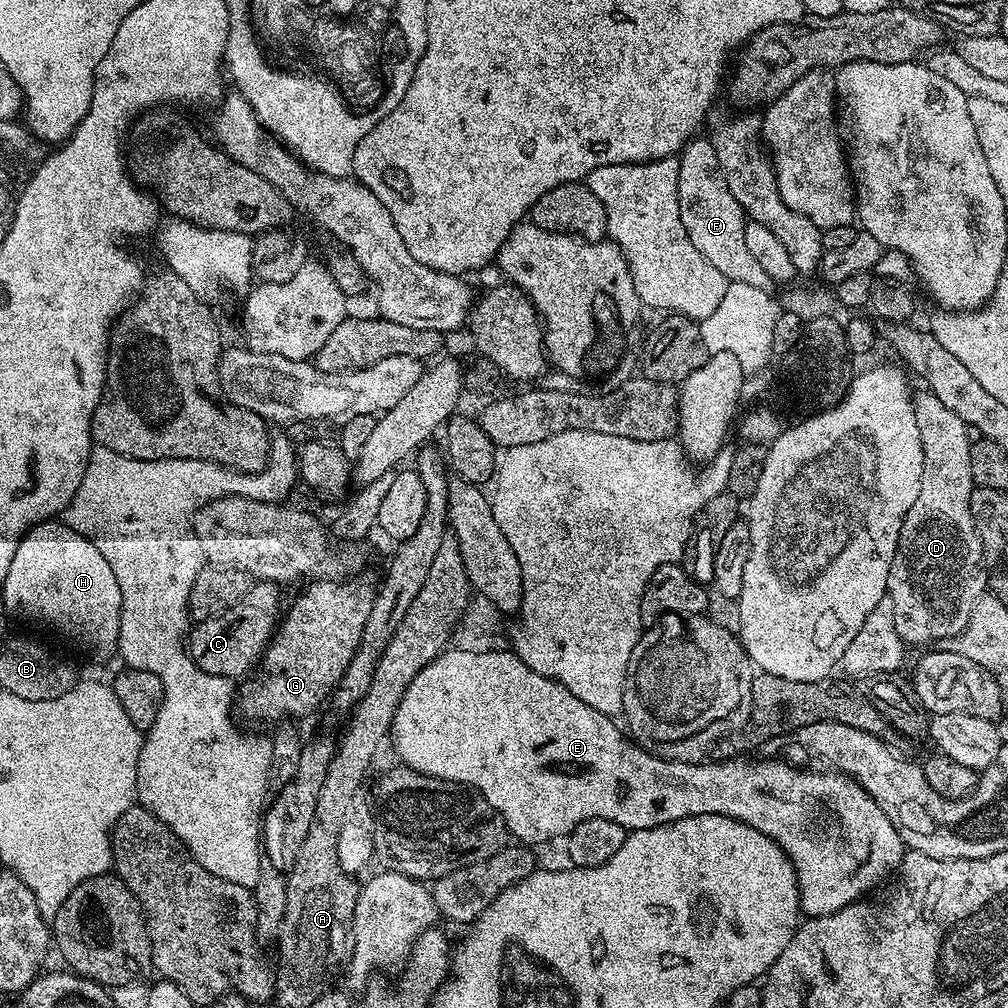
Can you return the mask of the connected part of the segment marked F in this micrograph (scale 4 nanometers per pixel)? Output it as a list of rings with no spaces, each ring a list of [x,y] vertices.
[[[700,134],[689,140],[688,145],[678,153],[678,210],[682,214],[682,226],[686,226],[686,234],[690,234],[690,242],[694,242],[694,250],[714,266],[733,284],[746,282],[746,286],[758,286],[758,290],[769,290],[774,281],[762,270],[761,263],[750,254],[746,246],[746,217],[742,206],[738,206],[738,198],[730,194],[730,186],[726,186],[726,178],[718,166],[716,145],[707,135]]]

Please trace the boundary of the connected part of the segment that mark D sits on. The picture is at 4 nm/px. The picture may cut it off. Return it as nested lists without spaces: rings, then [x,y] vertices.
[[[920,390],[915,393],[914,396],[914,414],[918,418],[918,434],[922,434],[922,454],[924,455],[924,471],[925,475],[922,478],[922,490],[918,490],[918,498],[914,502],[914,506],[910,506],[910,510],[906,514],[906,518],[902,522],[902,530],[900,531],[900,537],[898,538],[898,546],[896,547],[896,553],[894,554],[894,562],[890,566],[890,574],[888,575],[888,591],[886,595],[890,598],[894,598],[894,622],[898,629],[898,634],[904,639],[905,645],[912,646],[912,644],[928,644],[924,646],[932,646],[932,644],[937,640],[937,642],[943,642],[946,640],[951,640],[952,637],[958,635],[961,630],[968,625],[970,622],[970,614],[974,614],[974,606],[978,606],[978,602],[986,594],[986,589],[988,587],[988,571],[984,569],[984,555],[982,554],[982,542],[980,541],[980,535],[976,533],[976,527],[974,526],[974,518],[972,517],[972,511],[970,510],[970,494],[973,490],[972,475],[970,474],[970,450],[972,449],[973,441],[968,440],[968,435],[970,435],[970,429],[966,422],[962,422],[962,418],[958,418],[958,414],[954,414],[954,410],[949,410],[942,401],[940,401],[933,392],[927,390]]]

